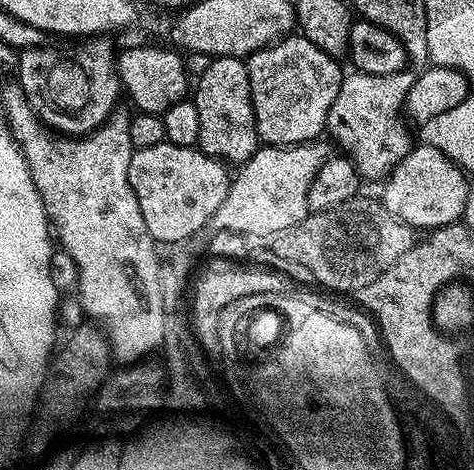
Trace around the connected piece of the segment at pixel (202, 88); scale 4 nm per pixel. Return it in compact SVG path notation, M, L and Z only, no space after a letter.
M221 55L208 63L211 64L199 75L199 84L193 87L193 98L201 120L197 145L207 155L213 155L231 165L242 165L261 146L253 113L247 65L242 58L233 55Z

